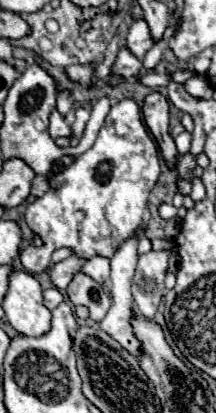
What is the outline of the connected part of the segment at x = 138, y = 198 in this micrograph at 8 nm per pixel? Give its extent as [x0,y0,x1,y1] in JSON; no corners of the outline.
[20,99,160,273]

